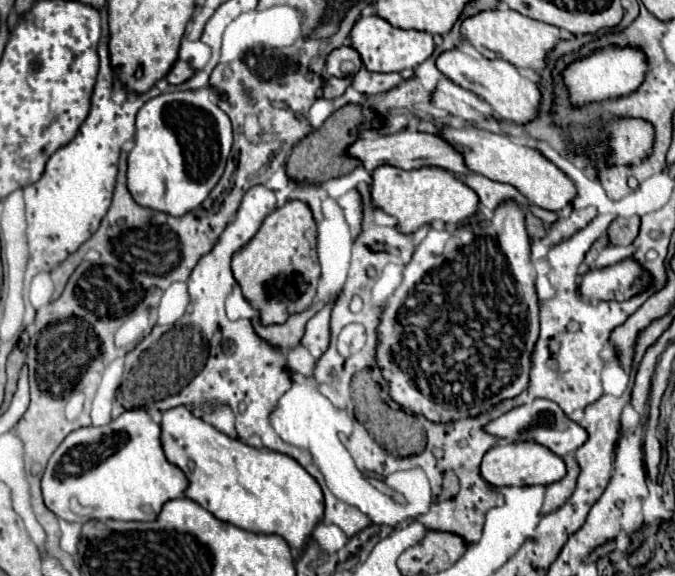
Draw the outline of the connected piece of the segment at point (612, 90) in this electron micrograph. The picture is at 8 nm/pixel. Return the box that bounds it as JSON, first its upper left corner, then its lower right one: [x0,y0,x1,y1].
[564,46,646,106]

